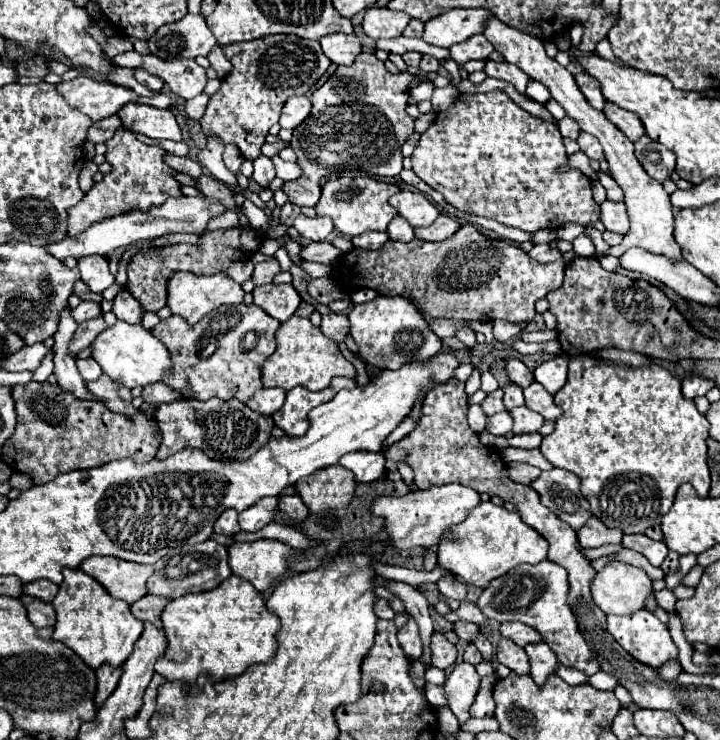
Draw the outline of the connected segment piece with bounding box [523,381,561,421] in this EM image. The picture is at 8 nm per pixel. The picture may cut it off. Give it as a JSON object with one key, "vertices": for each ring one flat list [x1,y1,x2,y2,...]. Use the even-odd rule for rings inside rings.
{"vertices":[[537,381,531,383,527,389,523,389,523,395,525,395,525,405,543,415,547,421,555,421,561,415,561,409,553,403,553,397]]}

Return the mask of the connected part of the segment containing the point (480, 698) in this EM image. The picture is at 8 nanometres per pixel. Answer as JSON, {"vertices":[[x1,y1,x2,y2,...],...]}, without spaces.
{"vertices":[[497,675,483,677,481,679,481,689,477,693,477,699,471,707,473,717,493,717,495,713,495,701,493,701,493,683,497,681]]}

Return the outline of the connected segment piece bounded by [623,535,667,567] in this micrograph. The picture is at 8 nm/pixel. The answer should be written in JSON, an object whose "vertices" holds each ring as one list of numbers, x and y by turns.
{"vertices":[[625,535,623,537,623,547,645,555,647,561,655,567,659,567,663,563,663,559,667,557,667,545,663,541,653,541,645,535]]}

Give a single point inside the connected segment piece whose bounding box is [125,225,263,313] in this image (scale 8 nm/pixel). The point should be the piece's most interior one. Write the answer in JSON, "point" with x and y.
{"point":[147,275]}

